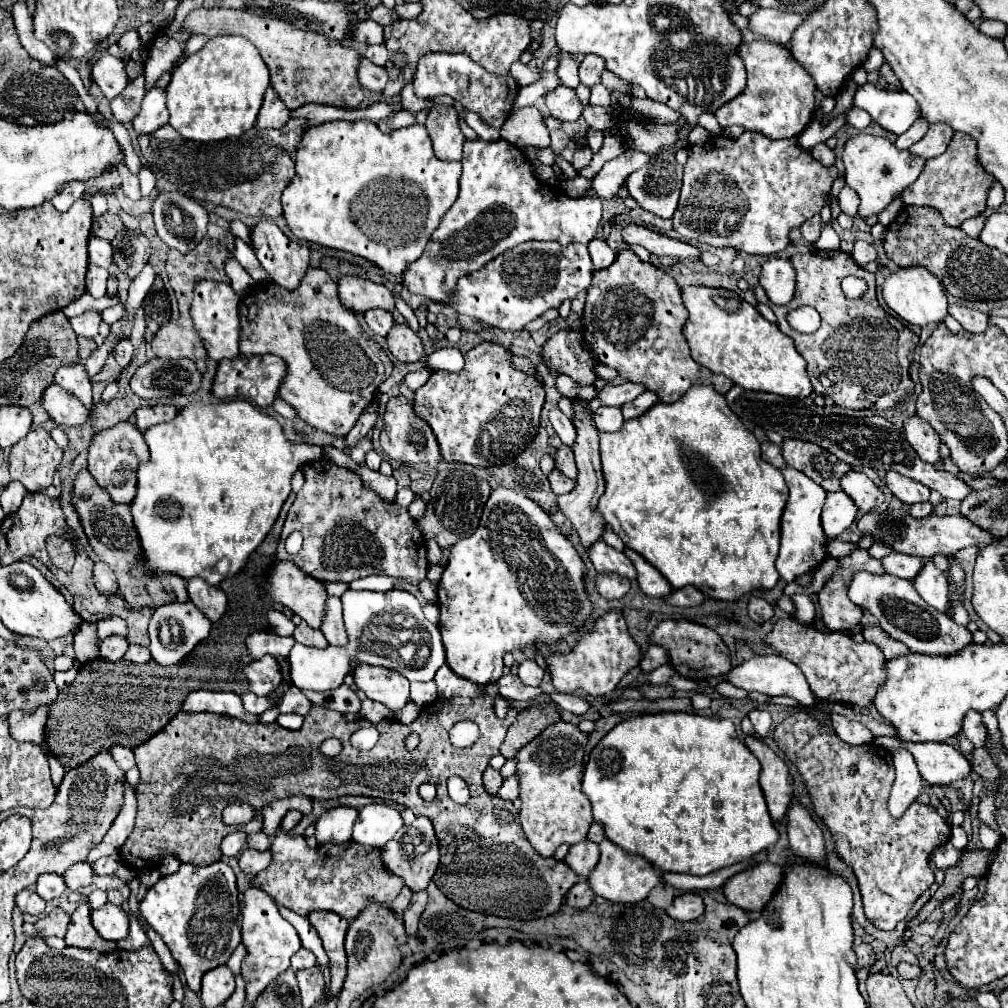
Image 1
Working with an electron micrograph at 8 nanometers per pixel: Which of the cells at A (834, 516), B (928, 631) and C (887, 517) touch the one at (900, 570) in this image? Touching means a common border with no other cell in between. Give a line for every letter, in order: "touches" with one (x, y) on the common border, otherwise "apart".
A: apart
B: touches (898, 576)
C: touches (910, 553)

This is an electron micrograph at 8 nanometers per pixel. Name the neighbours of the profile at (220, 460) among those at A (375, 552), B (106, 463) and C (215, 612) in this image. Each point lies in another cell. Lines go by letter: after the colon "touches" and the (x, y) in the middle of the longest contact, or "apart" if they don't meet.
A: touches (309, 461)
B: touches (140, 465)
C: touches (203, 580)

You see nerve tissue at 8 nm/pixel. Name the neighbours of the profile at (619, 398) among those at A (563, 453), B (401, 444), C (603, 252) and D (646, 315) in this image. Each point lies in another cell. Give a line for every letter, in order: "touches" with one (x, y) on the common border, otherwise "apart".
A: apart
B: apart
C: apart
D: touches (636, 383)

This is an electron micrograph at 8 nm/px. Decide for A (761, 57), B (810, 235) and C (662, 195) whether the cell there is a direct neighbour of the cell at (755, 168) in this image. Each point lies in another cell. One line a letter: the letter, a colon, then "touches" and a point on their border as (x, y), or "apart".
A: touches (770, 137)
B: touches (807, 219)
C: touches (679, 192)

